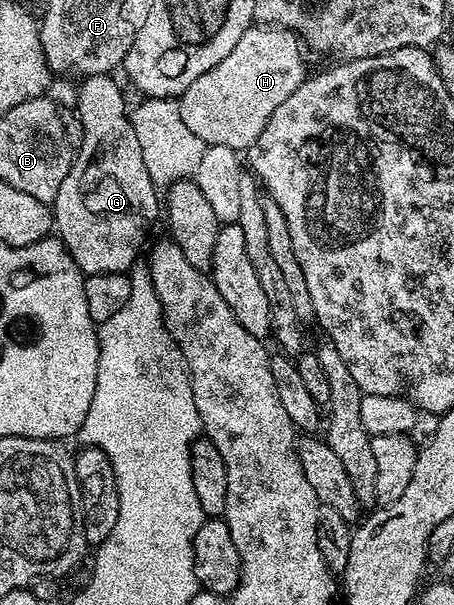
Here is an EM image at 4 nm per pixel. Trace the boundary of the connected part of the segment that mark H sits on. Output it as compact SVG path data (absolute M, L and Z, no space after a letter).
M268 24L250 26L243 36L239 36L239 44L235 44L235 48L231 48L231 52L227 52L227 56L223 56L223 60L211 68L211 72L203 72L203 76L199 76L191 88L181 93L179 105L183 124L187 124L187 128L191 128L191 132L195 132L195 136L199 136L206 146L226 146L238 152L248 151L255 144L259 132L263 132L267 120L271 120L271 112L275 112L275 108L279 108L279 104L283 104L283 100L287 100L287 96L291 96L291 92L295 92L295 88L305 81L307 71L301 59L301 50L302 43L291 30Z

